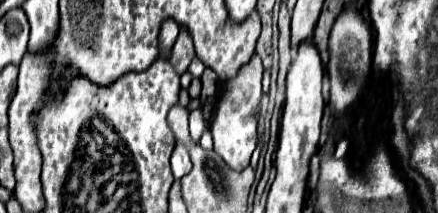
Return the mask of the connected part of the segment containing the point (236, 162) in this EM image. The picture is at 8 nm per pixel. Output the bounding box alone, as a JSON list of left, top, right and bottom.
[210,53,262,171]

